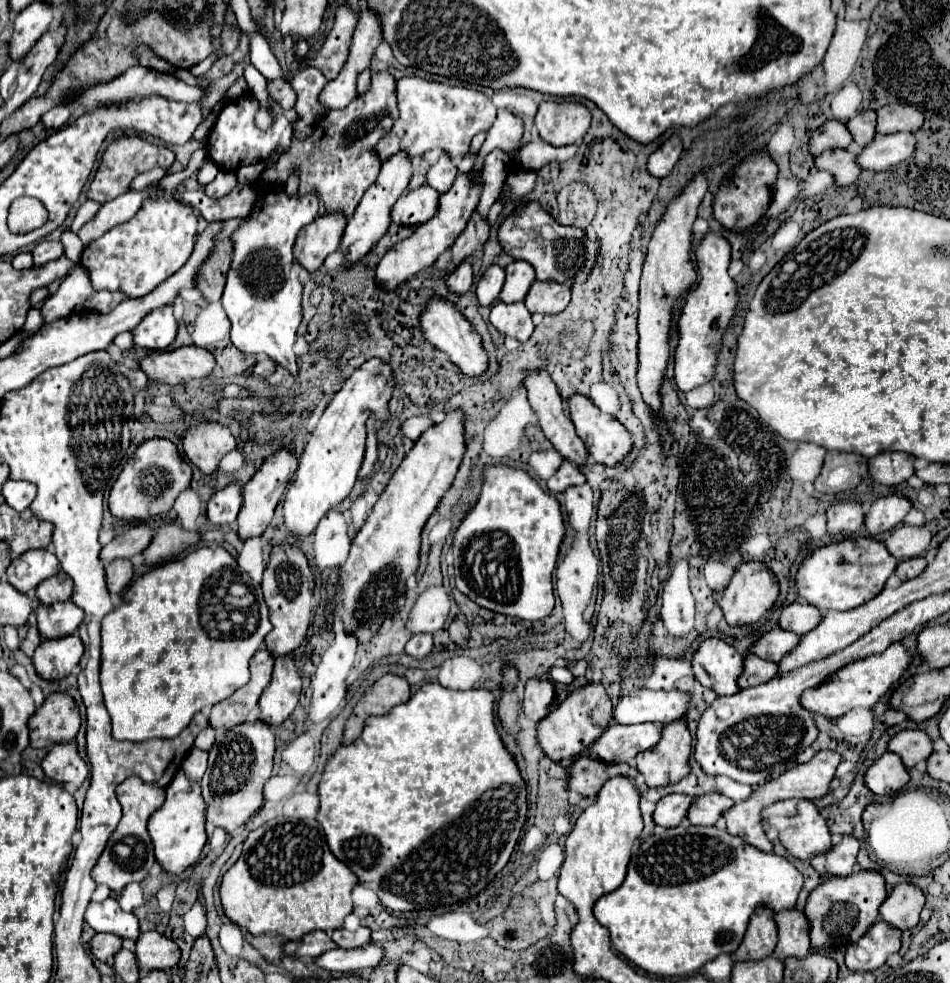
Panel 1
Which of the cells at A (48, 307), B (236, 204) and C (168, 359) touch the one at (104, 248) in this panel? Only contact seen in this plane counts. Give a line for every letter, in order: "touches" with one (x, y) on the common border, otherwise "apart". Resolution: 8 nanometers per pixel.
A: touches (93, 286)
B: touches (176, 199)
C: apart

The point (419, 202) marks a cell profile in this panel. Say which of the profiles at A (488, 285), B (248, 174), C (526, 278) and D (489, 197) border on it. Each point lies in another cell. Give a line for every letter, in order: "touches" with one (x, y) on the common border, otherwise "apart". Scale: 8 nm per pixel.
A: apart
B: apart
C: apart
D: apart

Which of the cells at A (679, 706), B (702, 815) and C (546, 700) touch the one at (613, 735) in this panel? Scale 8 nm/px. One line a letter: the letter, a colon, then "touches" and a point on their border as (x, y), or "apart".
A: touches (641, 722)
B: apart
C: apart

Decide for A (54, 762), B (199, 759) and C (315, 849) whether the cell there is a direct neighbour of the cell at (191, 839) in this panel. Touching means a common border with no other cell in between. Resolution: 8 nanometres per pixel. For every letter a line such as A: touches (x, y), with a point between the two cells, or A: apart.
A: apart
B: touches (188, 777)
C: apart

